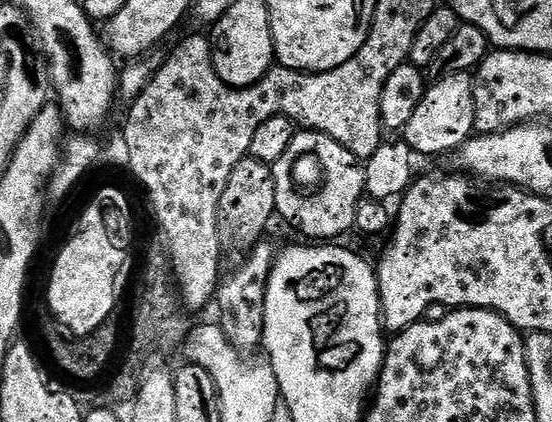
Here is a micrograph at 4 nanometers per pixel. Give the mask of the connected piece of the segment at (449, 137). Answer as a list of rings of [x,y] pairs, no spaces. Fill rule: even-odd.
[[[451,72],[426,87],[419,106],[415,106],[415,114],[411,114],[411,122],[403,129],[403,140],[418,157],[441,156],[444,152],[456,153],[474,132],[473,77],[468,72]]]

